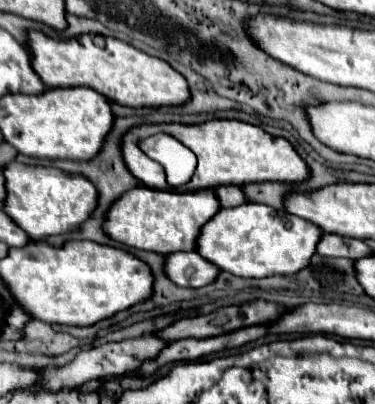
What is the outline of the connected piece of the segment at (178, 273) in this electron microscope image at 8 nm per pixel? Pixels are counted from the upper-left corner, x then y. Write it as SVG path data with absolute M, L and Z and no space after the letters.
M196 251L190 253L170 253L164 261L166 277L180 287L204 287L212 283L218 275L216 267L206 259L200 259Z

